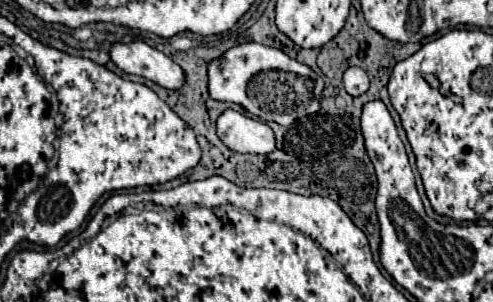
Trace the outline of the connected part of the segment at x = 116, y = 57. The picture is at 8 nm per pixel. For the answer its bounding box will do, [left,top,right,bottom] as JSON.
[110,41,186,89]

